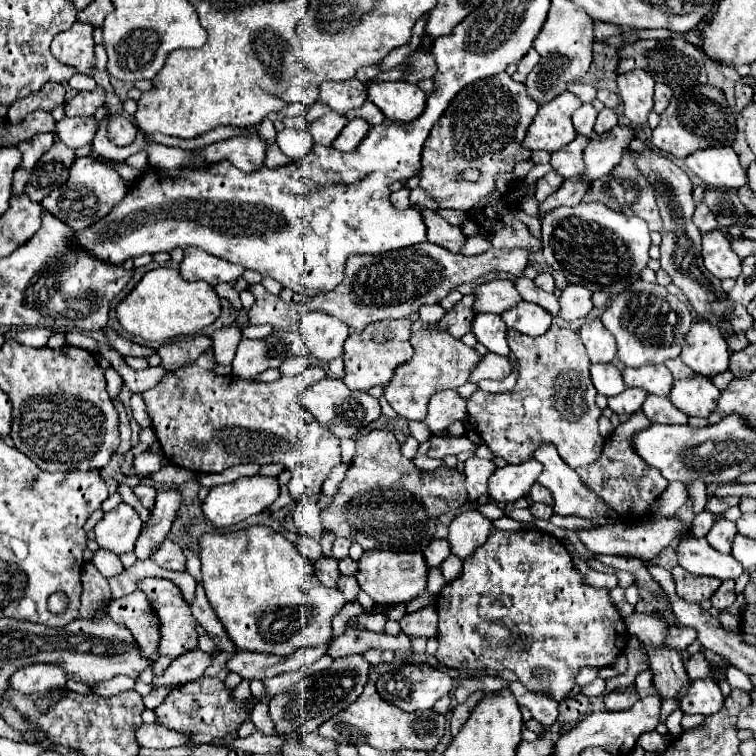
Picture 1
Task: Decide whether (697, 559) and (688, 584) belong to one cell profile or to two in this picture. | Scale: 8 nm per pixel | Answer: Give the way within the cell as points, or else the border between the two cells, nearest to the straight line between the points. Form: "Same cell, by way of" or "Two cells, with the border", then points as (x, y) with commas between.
Two cells, with the border (678, 566), (683, 567), (684, 569), (686, 569), (688, 573), (691, 573), (692, 575), (697, 575), (700, 577), (715, 577), (716, 579), (722, 581)

